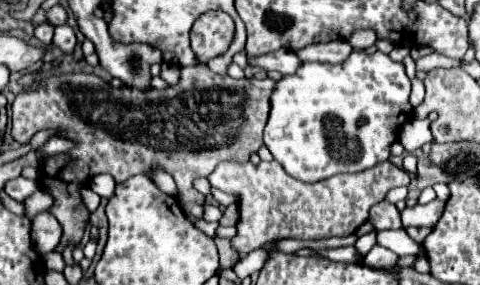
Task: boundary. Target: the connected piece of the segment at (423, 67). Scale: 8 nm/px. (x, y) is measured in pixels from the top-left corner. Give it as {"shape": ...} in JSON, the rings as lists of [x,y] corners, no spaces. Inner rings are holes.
{"shape":[[[432,53],[432,55],[416,61],[416,69],[420,69],[420,71],[432,71],[436,67],[450,69],[450,67],[460,67],[460,65],[462,65],[462,61],[454,61],[454,59],[448,59],[444,55],[438,55],[438,53]]]}

